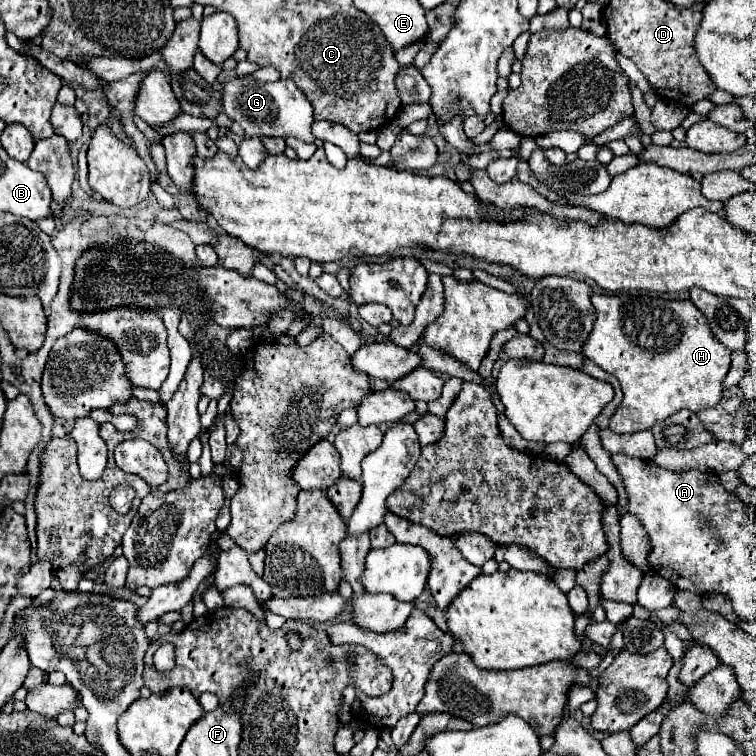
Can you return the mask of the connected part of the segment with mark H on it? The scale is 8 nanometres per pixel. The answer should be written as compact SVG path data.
M594 294L592 304L596 310L596 324L588 342L584 344L582 354L608 374L616 376L624 392L622 404L610 418L610 430L618 434L650 430L658 420L664 420L682 408L698 412L714 406L722 398L722 382L730 368L730 350L712 336L706 318L690 300L640 296L632 298L630 308L630 296Z

